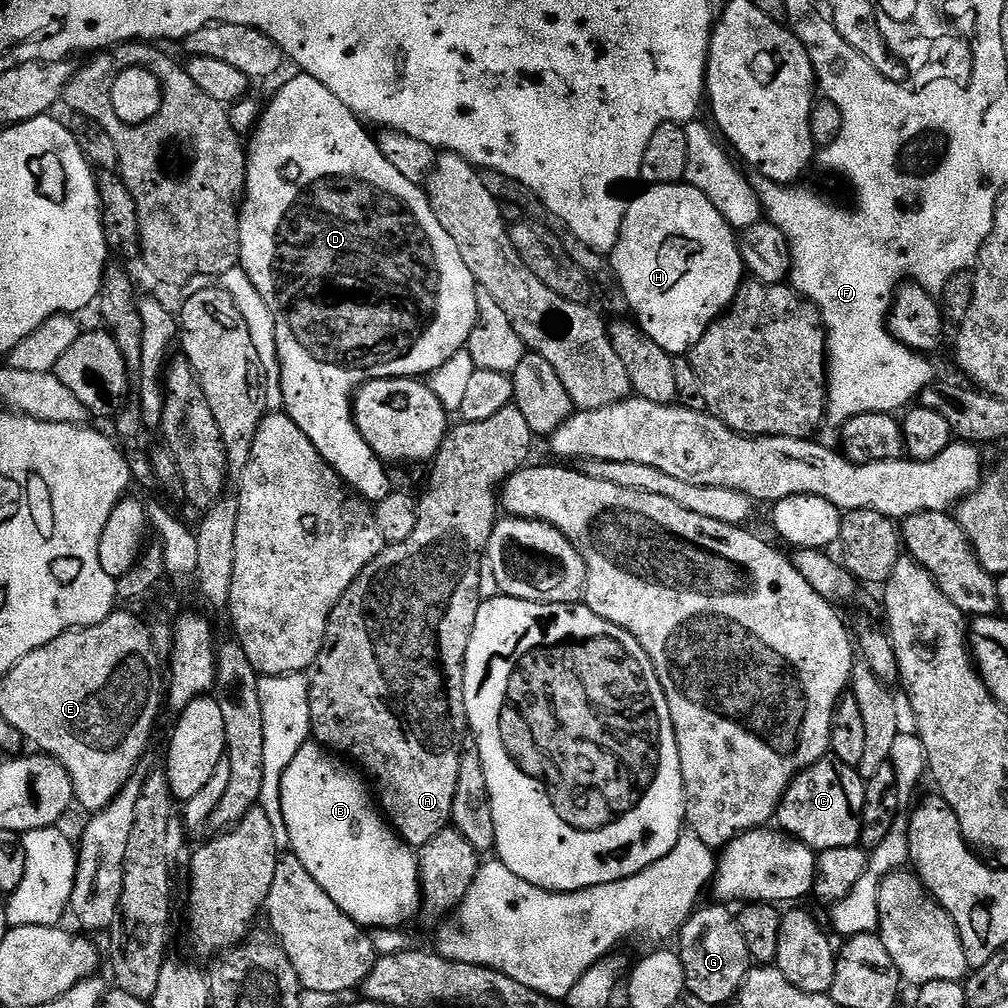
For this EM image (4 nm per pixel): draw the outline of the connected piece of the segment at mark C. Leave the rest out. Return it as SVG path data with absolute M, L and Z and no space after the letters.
M825 758L814 762L814 766L810 766L806 771L796 775L792 785L780 799L780 805L774 817L775 823L793 839L800 840L817 854L826 850L855 848L860 844L860 819L864 809L865 783L866 781L859 771L844 761Z

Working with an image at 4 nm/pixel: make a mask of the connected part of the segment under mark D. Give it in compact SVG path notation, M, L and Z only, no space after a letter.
M296 74L293 80L286 81L277 90L276 97L268 104L268 109L263 109L246 148L248 181L240 206L239 267L244 268L273 318L277 358L280 362L280 388L284 399L283 411L295 422L298 430L302 430L302 434L310 438L320 457L340 475L340 479L351 491L369 502L375 502L391 491L392 480L388 477L385 462L367 445L366 438L356 426L353 393L361 384L369 384L372 380L424 378L433 374L467 345L479 318L479 308L476 297L478 285L474 274L470 274L465 260L462 259L458 242L454 242L454 238L450 238L450 234L442 230L442 222L434 218L427 191L421 185L410 182L396 167L386 162L379 143L367 130L369 131L360 117L354 115L338 98L334 98L334 94L330 94L330 90L326 90L326 86L318 82L318 78Z

